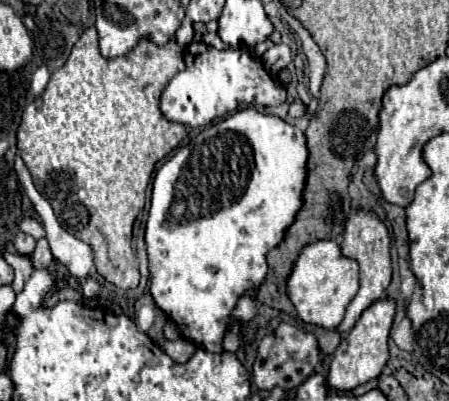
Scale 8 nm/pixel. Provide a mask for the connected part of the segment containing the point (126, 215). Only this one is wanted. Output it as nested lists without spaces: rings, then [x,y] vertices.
[[[87,28],[75,42],[67,62],[51,74],[43,94],[25,108],[17,130],[19,154],[29,168],[37,190],[49,200],[61,226],[93,248],[97,272],[123,290],[137,288],[139,284],[139,266],[131,244],[133,222],[145,206],[145,188],[155,164],[187,137],[183,124],[169,122],[159,110],[163,88],[177,72],[185,69],[183,55],[184,49],[171,40],[165,46],[139,42],[123,56],[103,58],[99,52],[97,30]]]

